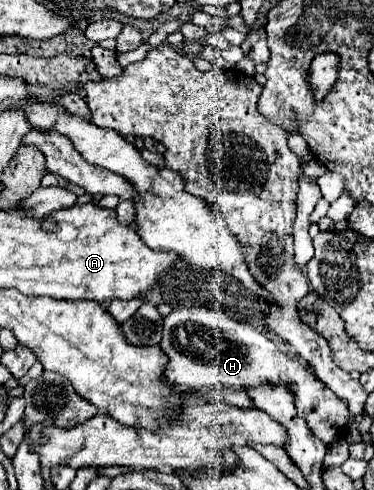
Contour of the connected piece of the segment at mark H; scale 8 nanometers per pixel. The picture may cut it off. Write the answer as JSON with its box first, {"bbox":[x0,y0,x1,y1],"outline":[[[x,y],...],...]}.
{"bbox":[161,307,351,445],"outline":[[[191,307],[191,309],[175,309],[165,317],[163,341],[161,349],[169,357],[165,365],[163,377],[165,381],[187,387],[257,387],[265,383],[285,385],[295,395],[297,415],[303,417],[325,445],[331,445],[335,439],[345,435],[347,423],[351,421],[351,413],[347,403],[341,401],[319,377],[309,369],[309,365],[299,363],[291,355],[279,351],[279,347],[269,339],[269,335],[259,333],[251,325],[229,319],[223,311]]]}

